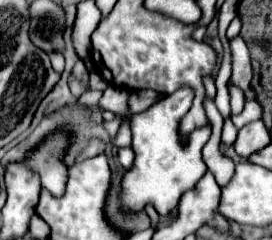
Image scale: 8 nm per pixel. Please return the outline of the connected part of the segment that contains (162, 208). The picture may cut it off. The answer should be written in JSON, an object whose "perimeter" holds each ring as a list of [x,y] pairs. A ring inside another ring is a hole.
{"perimeter":[[[182,87],[176,93],[154,103],[150,109],[132,117],[130,127],[134,165],[122,175],[122,210],[140,213],[146,209],[146,205],[154,205],[158,215],[168,215],[178,205],[180,197],[192,189],[196,181],[206,173],[200,151],[210,139],[210,125],[196,129],[188,139],[188,147],[182,147],[178,139],[178,121],[192,107],[192,97],[194,93],[188,87]]]}

